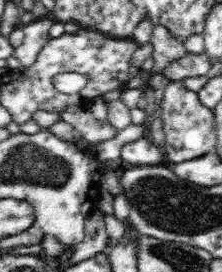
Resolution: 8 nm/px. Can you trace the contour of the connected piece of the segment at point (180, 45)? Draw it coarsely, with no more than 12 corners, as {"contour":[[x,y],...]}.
{"contour":[[155,23],[150,39],[154,71],[163,72],[169,62],[187,54],[163,24]]}

